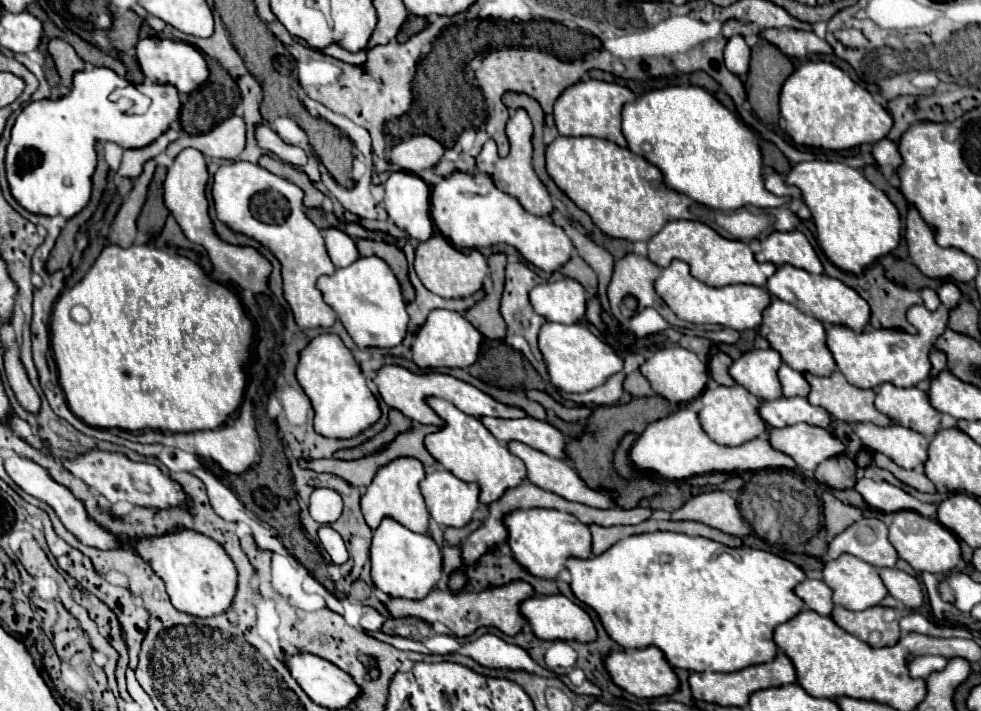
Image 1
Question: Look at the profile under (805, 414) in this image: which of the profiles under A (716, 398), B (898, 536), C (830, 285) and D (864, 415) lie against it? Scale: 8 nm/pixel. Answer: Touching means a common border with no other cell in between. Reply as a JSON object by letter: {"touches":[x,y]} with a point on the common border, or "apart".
{"A":{"touches":[760,416]},"B":"apart","C":"apart","D":{"touches":[820,407]}}

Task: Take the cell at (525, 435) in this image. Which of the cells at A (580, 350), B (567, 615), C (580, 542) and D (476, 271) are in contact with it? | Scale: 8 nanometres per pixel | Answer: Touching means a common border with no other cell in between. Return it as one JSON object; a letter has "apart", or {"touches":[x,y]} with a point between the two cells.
{"A":"apart","B":"apart","C":"apart","D":"apart"}

